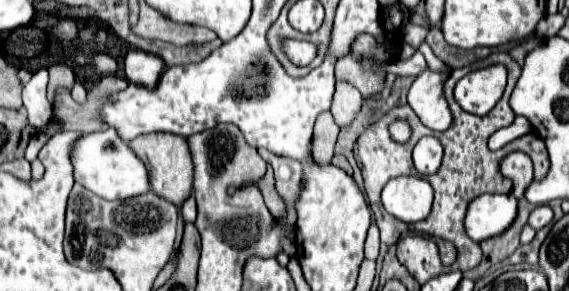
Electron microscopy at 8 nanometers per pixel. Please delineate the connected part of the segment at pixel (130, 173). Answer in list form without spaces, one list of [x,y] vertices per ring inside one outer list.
[[[112,127],[106,131],[84,135],[74,145],[72,163],[74,179],[102,199],[128,199],[150,191],[150,187],[144,187],[144,175],[136,175],[136,161],[128,159],[128,143],[120,139],[120,135],[116,135]]]

